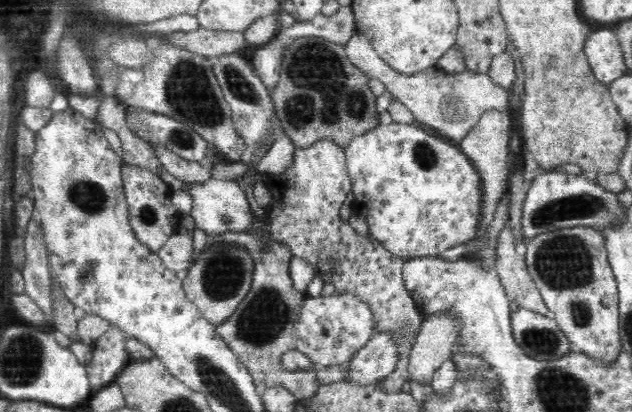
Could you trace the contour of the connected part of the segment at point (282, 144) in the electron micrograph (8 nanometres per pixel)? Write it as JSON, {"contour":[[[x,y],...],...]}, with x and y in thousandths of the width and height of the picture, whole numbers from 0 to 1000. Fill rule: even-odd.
{"contour":[[[443,320],[438,337],[429,347],[426,367],[405,396],[402,415],[415,425],[422,420],[445,425],[445,420],[451,420],[457,410],[457,400],[464,396],[467,357],[464,342],[453,325]]]}

